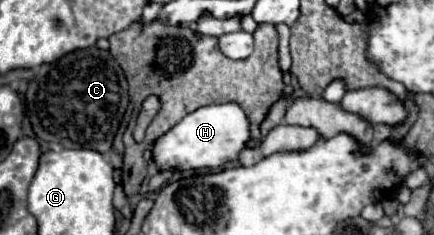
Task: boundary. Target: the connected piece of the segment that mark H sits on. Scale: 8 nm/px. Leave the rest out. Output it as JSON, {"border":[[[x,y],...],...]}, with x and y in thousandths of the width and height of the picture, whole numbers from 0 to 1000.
{"border":[[[488,443],[470,451],[429,502],[419,502],[401,545],[373,570],[350,621],[350,681],[364,723],[424,732],[456,715],[507,715],[521,689],[544,689],[558,630],[576,587],[576,528],[562,468],[548,443]]]}

